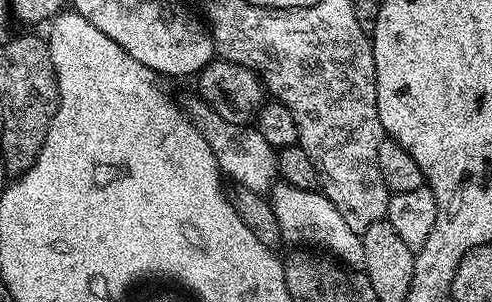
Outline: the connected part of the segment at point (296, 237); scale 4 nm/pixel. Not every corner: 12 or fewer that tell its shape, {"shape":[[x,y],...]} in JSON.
{"shape":[[278,181],[268,198],[287,244],[364,268],[361,234],[321,190]]}

